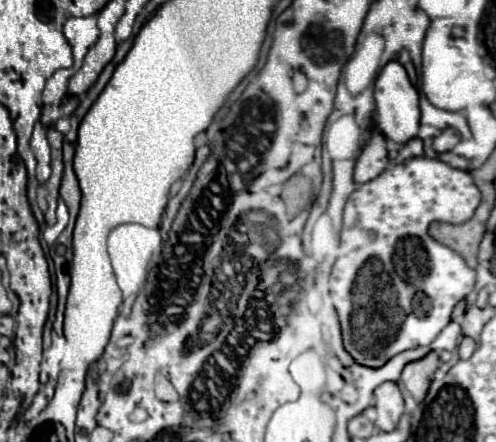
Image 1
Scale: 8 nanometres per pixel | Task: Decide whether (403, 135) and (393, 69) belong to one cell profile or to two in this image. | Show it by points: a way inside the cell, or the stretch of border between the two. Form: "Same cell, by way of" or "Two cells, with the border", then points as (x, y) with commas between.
Same cell, by way of (400, 129), (395, 96)

